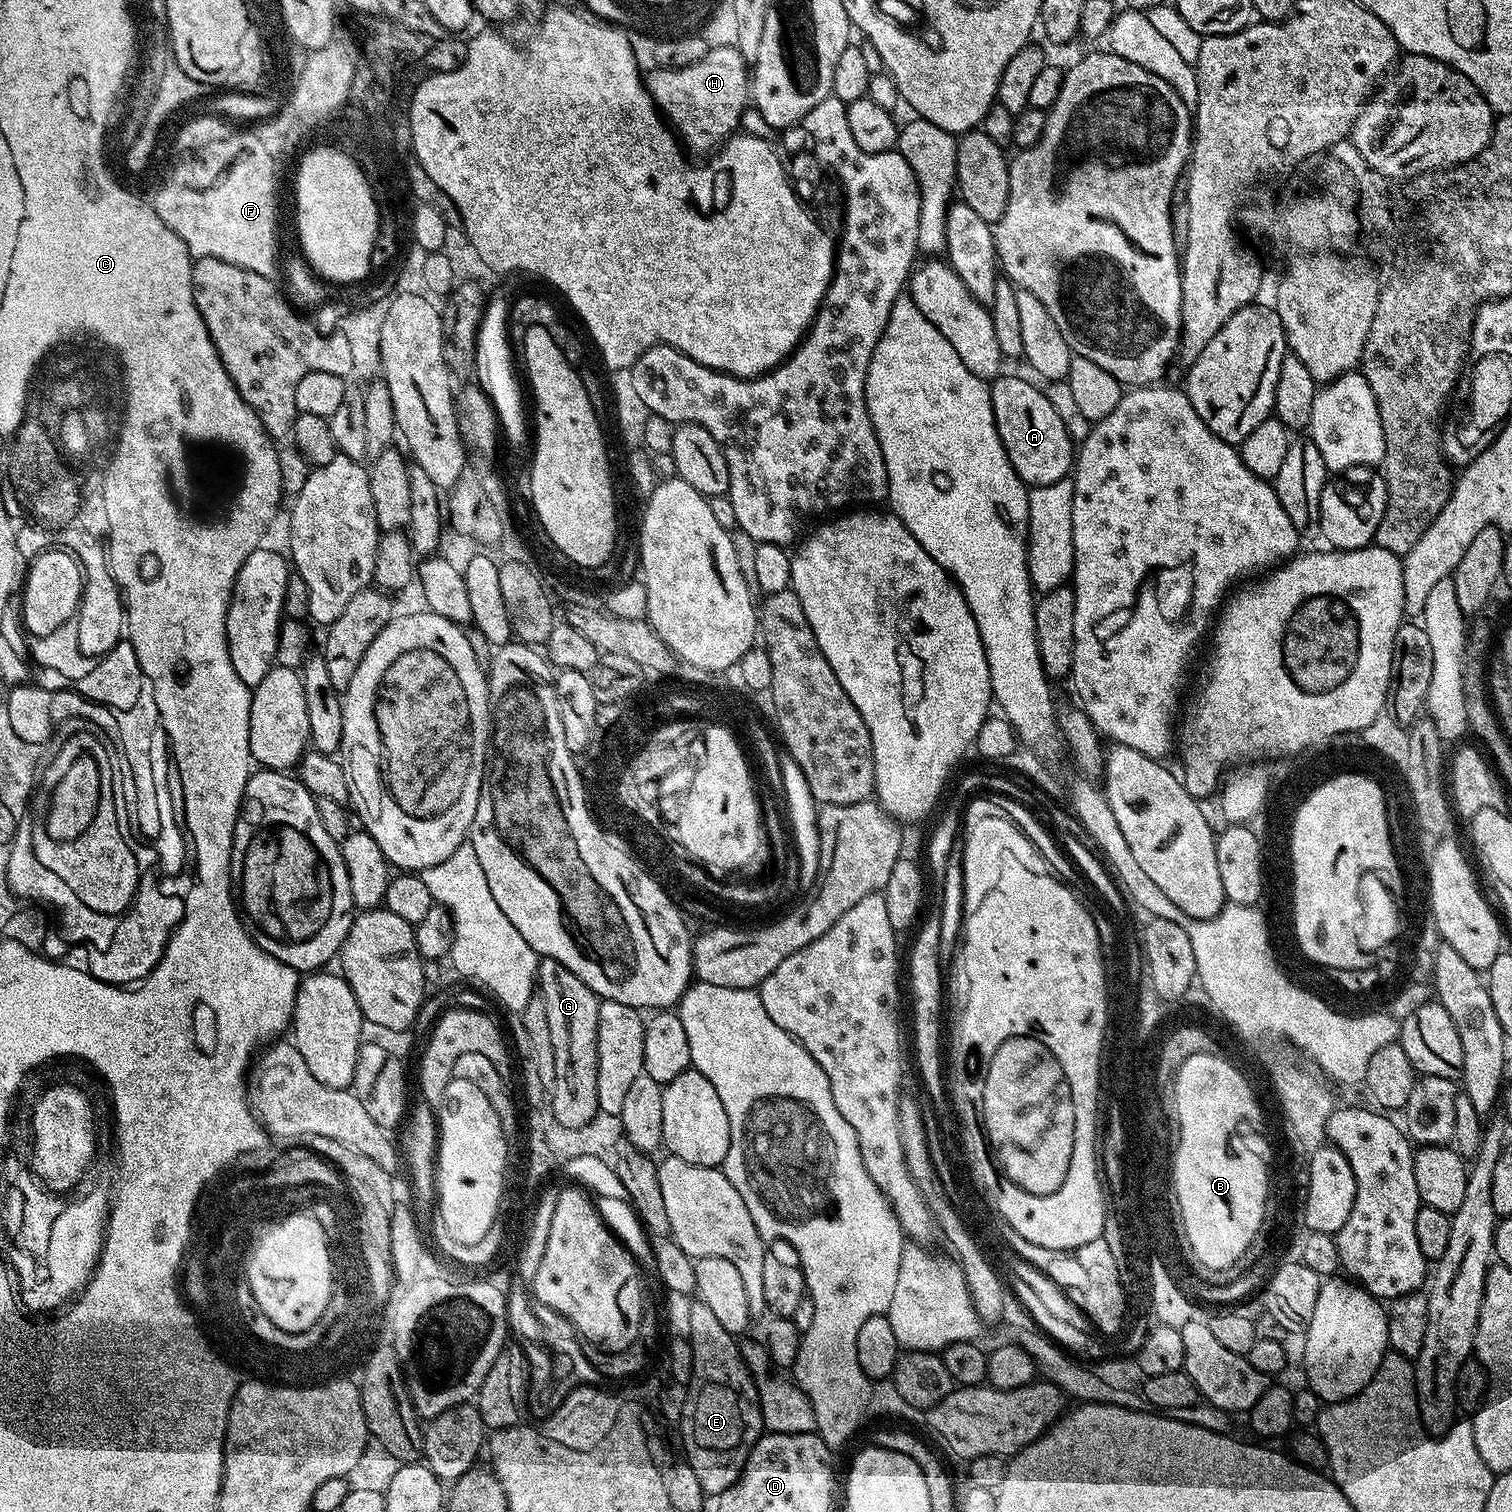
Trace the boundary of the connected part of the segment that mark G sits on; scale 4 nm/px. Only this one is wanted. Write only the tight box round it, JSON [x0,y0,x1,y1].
[536,959,600,1128]

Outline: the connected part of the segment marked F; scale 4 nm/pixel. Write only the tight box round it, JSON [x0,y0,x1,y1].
[154,114,278,274]

